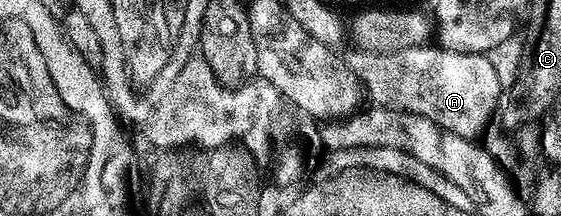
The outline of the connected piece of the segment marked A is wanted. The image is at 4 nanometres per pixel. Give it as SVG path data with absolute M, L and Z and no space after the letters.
M440 45L410 47L400 51L355 49L346 63L367 90L372 104L392 107L394 111L429 117L444 132L474 140L487 122L492 122L505 87L499 84L499 71L483 53L447 51Z

